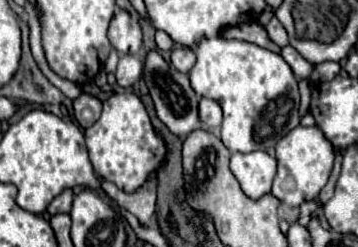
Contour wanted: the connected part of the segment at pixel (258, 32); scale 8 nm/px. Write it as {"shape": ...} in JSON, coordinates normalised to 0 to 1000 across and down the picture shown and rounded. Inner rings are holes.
{"shape":[[[715,89],[704,97],[665,97],[665,105],[642,105],[642,113],[626,113],[620,130],[609,130],[609,146],[620,154],[665,154],[665,162],[682,162],[682,170],[704,170],[704,178],[721,178],[732,194],[749,194],[760,211],[782,211],[782,194],[749,154],[743,121],[732,105],[721,105]]]}

